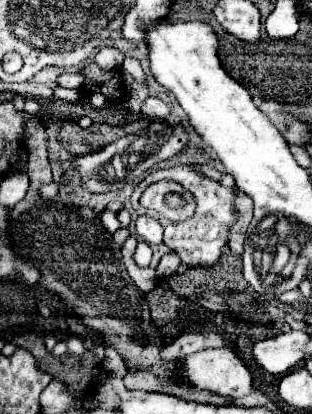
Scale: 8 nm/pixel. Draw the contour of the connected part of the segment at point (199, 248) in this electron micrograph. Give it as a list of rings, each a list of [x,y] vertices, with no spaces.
[[[177,165],[173,169],[165,169],[165,171],[155,171],[151,175],[147,175],[133,191],[133,197],[131,197],[131,203],[133,203],[133,209],[137,213],[143,213],[145,209],[139,207],[139,197],[141,193],[155,181],[163,181],[163,179],[169,179],[169,181],[177,181],[179,185],[183,185],[193,197],[195,197],[195,215],[191,219],[185,219],[185,221],[169,221],[169,219],[161,219],[161,225],[165,227],[165,235],[163,235],[163,243],[179,253],[181,261],[189,267],[203,267],[203,265],[213,265],[219,257],[221,257],[221,251],[223,247],[227,245],[227,237],[229,237],[229,227],[231,223],[235,223],[235,215],[233,215],[233,189],[229,187],[223,187],[219,185],[217,181],[213,179],[207,179],[207,177],[199,177],[193,167],[197,165]]]

